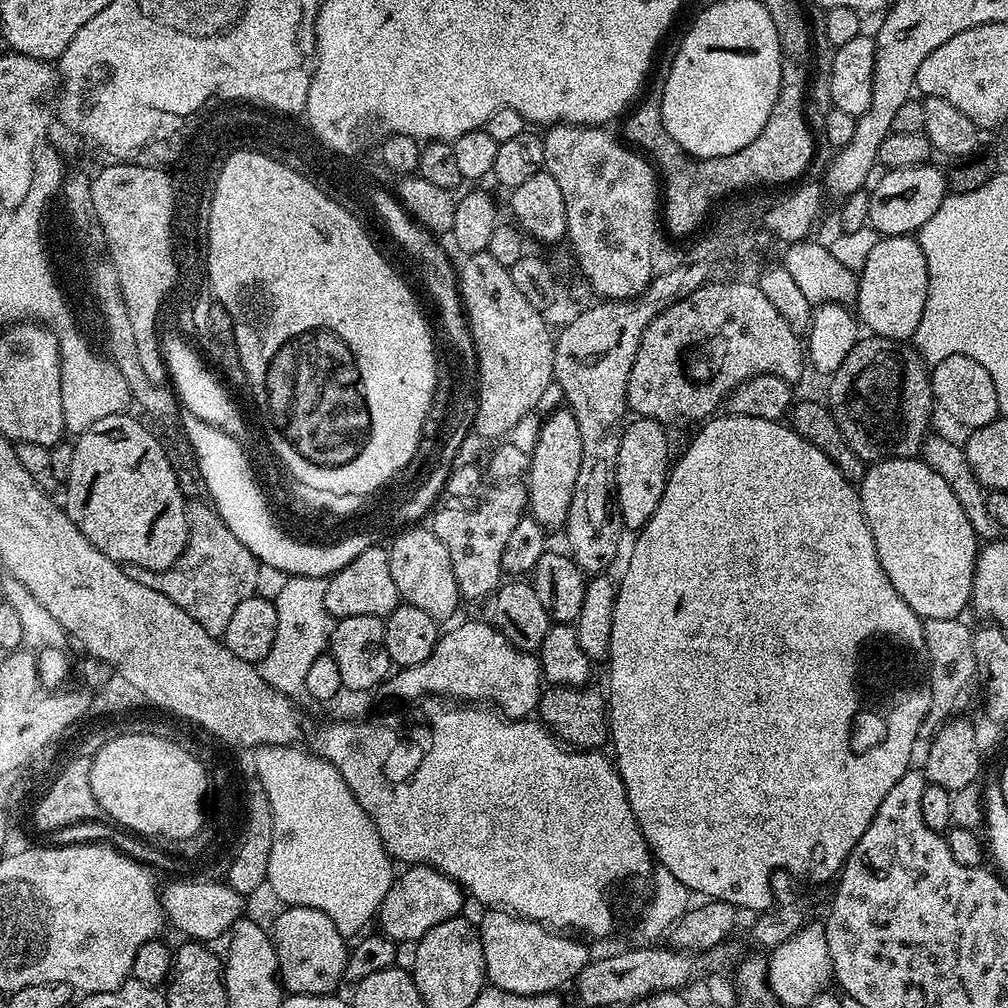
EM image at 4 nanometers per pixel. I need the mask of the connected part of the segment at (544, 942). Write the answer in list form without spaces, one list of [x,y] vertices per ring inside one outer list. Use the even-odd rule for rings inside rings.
[[[503,910],[485,913],[478,920],[478,931],[484,955],[484,974],[491,987],[527,996],[559,993],[563,984],[571,985],[577,974],[590,963],[588,948],[583,944],[585,941],[575,935],[561,934],[535,920],[525,920]]]

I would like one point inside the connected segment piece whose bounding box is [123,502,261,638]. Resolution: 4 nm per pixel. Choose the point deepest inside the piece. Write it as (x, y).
(214, 572)

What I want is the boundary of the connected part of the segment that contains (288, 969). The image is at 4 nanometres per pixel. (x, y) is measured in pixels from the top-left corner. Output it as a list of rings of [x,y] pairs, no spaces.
[[[288,906],[283,911],[276,925],[270,928],[277,952],[281,985],[293,996],[333,995],[344,980],[350,951],[346,938],[334,926],[334,922],[322,914],[322,910]]]

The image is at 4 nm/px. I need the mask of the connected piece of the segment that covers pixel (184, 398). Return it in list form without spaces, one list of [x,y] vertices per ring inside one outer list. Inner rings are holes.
[[[178,334],[166,337],[163,352],[164,365],[168,368],[171,385],[175,389],[183,411],[202,418],[202,422],[210,422],[210,426],[218,426],[218,430],[230,434],[230,438],[240,440],[243,437],[243,432],[247,430],[248,424],[244,421],[239,406],[232,401],[231,395],[233,393],[225,387],[221,377],[216,374],[192,376],[195,372],[203,373],[205,371],[204,364],[198,362],[198,353],[195,348],[191,348],[187,340]],[[220,382],[222,385],[220,385]]]

